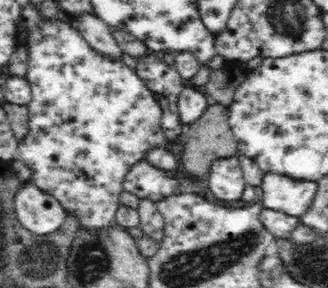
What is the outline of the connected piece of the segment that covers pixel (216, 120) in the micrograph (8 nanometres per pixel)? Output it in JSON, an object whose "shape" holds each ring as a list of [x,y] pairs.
{"shape":[[[221,103],[209,105],[201,118],[185,126],[184,150],[181,162],[184,169],[198,178],[207,176],[212,162],[220,158],[235,157],[239,154],[236,138],[228,124],[229,109]]]}

